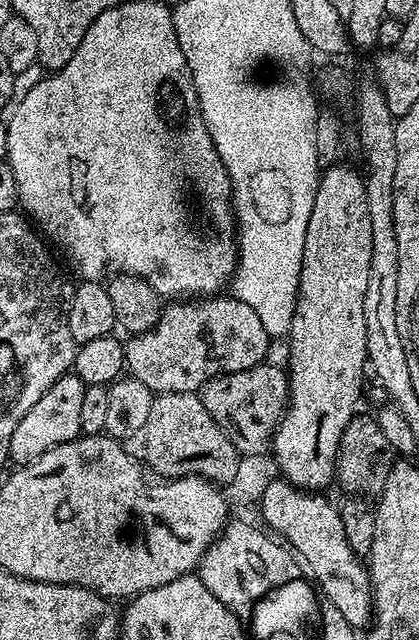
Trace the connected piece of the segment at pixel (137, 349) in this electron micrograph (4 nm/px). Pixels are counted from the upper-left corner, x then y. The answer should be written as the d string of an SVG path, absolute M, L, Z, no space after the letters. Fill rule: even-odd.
M216 295L207 298L203 303L204 307L167 306L159 323L150 331L133 334L124 343L124 362L131 378L142 381L142 385L162 395L183 391L196 393L214 377L238 373L267 360L270 336L259 320L258 313L254 312L250 305L232 295Z

